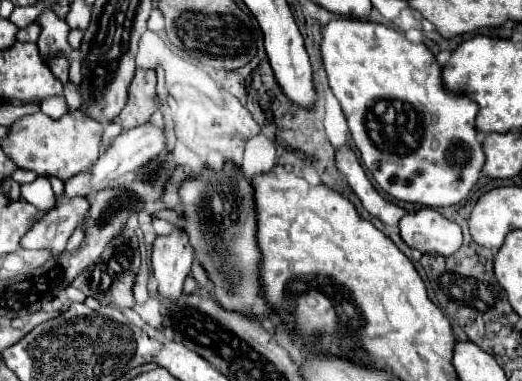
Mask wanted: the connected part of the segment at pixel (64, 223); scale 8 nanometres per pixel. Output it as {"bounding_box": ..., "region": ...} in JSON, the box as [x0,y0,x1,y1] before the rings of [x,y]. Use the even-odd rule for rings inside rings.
{"bounding_box":[20,176,90,256],"region":[[[55,176],[48,179],[57,199],[56,210],[52,210],[48,218],[34,224],[28,234],[24,234],[24,238],[20,240],[20,248],[48,248],[56,256],[66,250],[70,234],[84,222],[90,210],[90,202],[86,197],[66,198],[64,183]]]}

